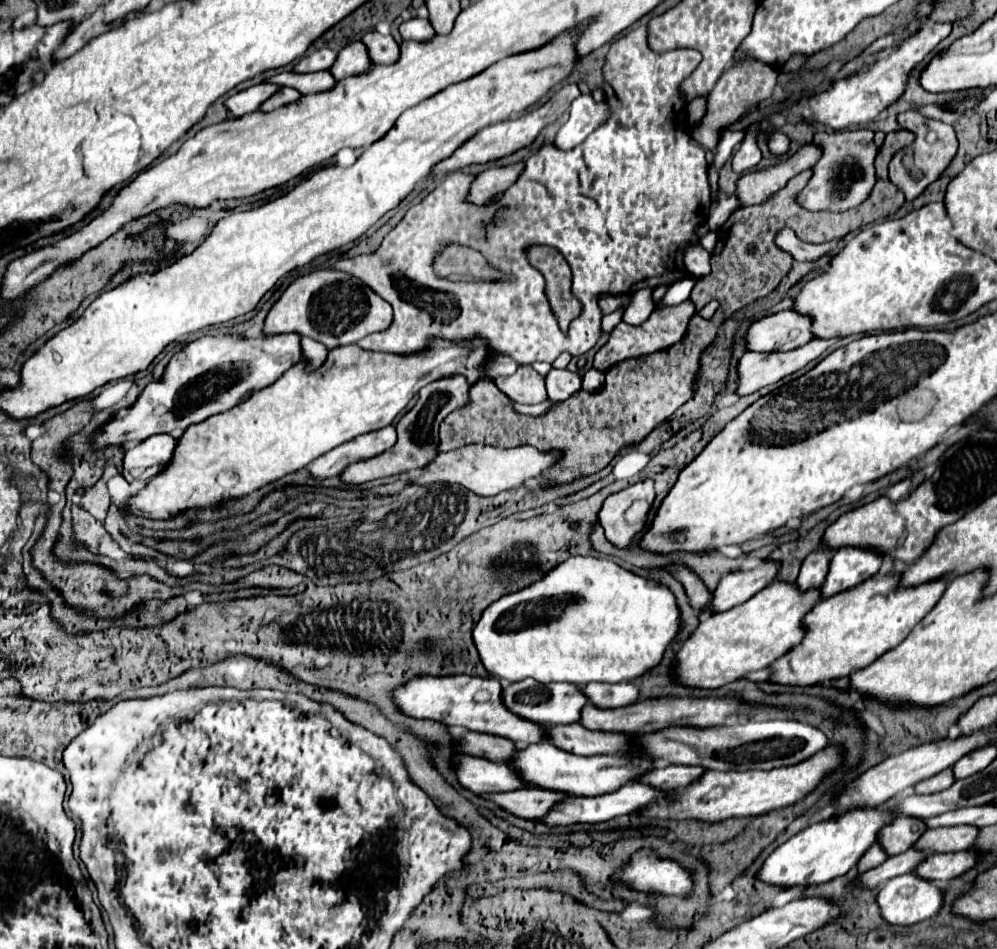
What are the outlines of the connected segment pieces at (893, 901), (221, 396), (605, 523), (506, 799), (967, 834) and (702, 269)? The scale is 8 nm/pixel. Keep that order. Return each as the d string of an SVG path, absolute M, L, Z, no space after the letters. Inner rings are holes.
M915 872L891 878L877 896L881 916L889 924L909 926L927 918L933 918L943 902L943 888L935 882L923 880Z
M239 334L201 336L169 360L161 380L151 382L121 420L109 422L97 434L95 448L145 440L156 434L180 438L191 424L221 414L249 398L255 390L271 386L281 374L285 374L285 370L295 366L301 356L301 334L263 334L257 338L245 338Z
M643 480L611 494L599 512L599 524L605 528L607 540L617 548L629 548L635 534L643 530L653 500L653 480Z
M527 786L515 792L507 792L507 794L489 794L483 796L495 804L499 804L501 808L505 808L507 812L521 816L521 818L543 818L549 812L549 806L555 806L557 802L561 802L563 798L567 798L571 794L565 792L557 792L557 790L545 790L539 786Z
M949 826L949 828L929 828L915 842L915 848L933 852L959 852L975 844L979 836L977 826Z
M691 244L683 256L683 262L685 262L685 268L695 278L709 274L709 252L701 244Z

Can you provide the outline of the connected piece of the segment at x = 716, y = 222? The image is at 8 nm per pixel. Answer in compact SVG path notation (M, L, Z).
M715 192L715 202L711 202L709 208L709 218L707 224L711 230L717 230L719 226L723 226L725 218L731 216L733 210L737 210L739 202L735 194L723 194L723 192Z

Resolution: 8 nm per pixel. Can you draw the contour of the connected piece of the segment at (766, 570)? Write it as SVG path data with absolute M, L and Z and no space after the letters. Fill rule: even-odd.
M761 560L751 570L735 570L721 578L717 590L713 592L713 600L709 604L709 610L713 614L725 612L737 604L747 602L753 598L759 590L769 586L777 578L777 570L781 568L779 560Z

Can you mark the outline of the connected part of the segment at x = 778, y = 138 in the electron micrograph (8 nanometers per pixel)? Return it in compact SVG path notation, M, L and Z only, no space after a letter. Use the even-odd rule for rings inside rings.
M773 134L771 140L769 140L769 146L771 146L771 152L775 152L775 154L783 154L783 152L787 152L789 140L787 140L785 134Z

